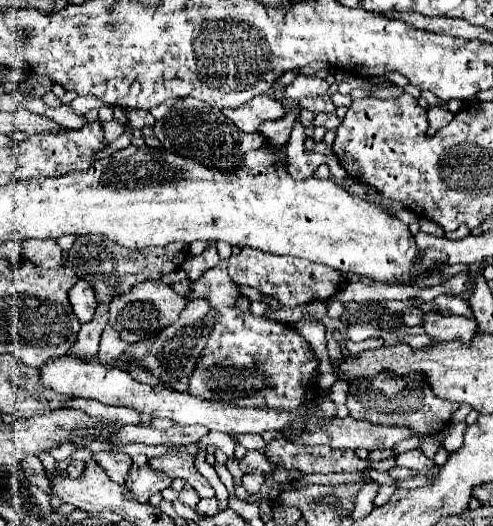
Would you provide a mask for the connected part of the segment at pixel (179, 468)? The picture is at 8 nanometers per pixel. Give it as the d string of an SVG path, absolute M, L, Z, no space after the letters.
M175 449L175 451L169 451L169 453L161 455L161 457L151 457L151 459L149 459L149 465L151 465L153 469L157 469L157 471L163 471L165 475L169 475L169 477L173 477L173 479L179 477L179 479L187 481L201 497L207 497L207 499L215 497L213 487L211 487L209 481L195 469L193 461L195 461L193 455L189 455L187 451L177 451L177 449Z

